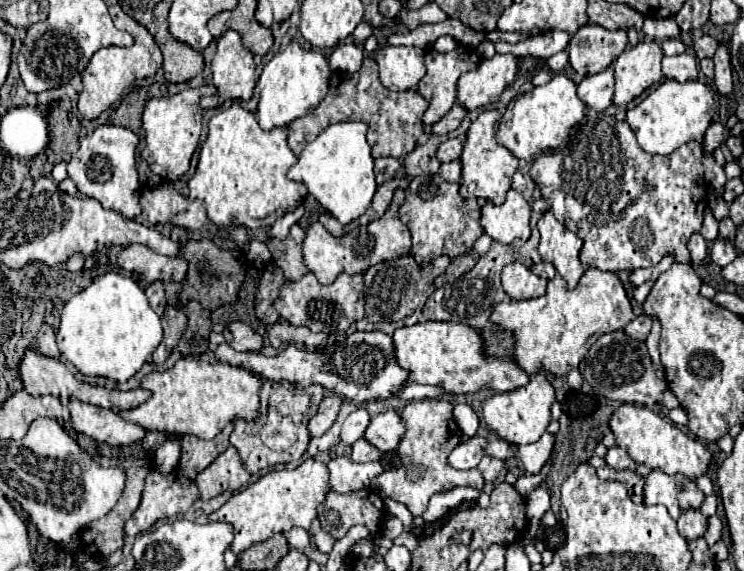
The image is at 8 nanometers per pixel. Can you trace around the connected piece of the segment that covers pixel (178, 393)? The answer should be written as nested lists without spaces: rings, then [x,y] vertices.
[[[181,358],[173,368],[145,376],[141,388],[151,390],[153,396],[145,404],[119,414],[145,430],[167,432],[167,436],[191,434],[199,440],[211,440],[227,422],[235,422],[237,418],[255,422],[259,418],[261,382],[259,374],[251,374],[251,370],[241,366]]]

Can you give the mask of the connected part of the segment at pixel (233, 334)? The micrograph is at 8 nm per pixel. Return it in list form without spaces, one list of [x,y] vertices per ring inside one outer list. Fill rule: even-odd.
[[[233,322],[223,332],[225,342],[239,352],[259,352],[263,348],[263,334],[263,328],[253,330],[249,324],[243,322]]]

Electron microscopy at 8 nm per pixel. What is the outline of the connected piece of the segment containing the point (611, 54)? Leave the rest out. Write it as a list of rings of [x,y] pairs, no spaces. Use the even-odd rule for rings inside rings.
[[[587,24],[575,32],[569,42],[571,68],[581,74],[599,74],[627,48],[625,30],[607,30],[597,24]]]

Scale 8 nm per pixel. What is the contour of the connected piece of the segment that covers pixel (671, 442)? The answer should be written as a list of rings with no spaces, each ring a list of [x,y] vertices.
[[[621,404],[621,408],[613,412],[609,426],[615,434],[617,446],[627,450],[637,464],[645,464],[651,470],[663,470],[669,476],[685,474],[687,478],[697,480],[699,476],[707,474],[707,468],[713,460],[711,450],[703,442],[689,438],[683,430],[679,430],[675,424],[661,418],[649,408],[641,408],[635,404]]]

